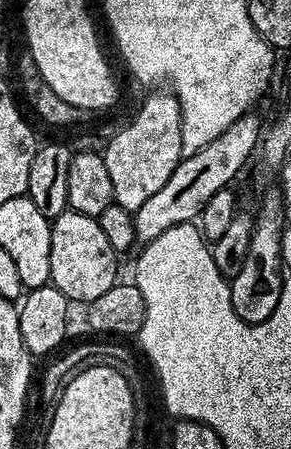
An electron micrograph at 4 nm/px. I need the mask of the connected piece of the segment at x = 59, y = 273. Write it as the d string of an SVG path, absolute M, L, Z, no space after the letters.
M66 210L51 222L51 274L50 281L71 302L88 302L107 294L111 286L118 283L117 260L119 254L111 250L107 237L99 226L96 216Z

